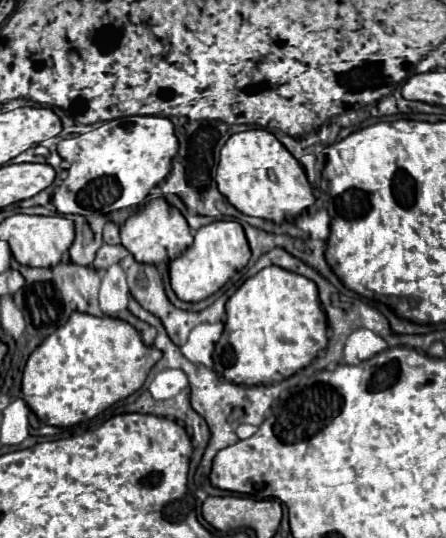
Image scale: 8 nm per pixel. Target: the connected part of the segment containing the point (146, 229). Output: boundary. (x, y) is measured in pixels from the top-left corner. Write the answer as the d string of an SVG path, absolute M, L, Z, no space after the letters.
M153 198L137 214L129 216L121 226L121 244L135 256L137 262L159 264L171 262L179 254L183 254L193 244L193 232L175 206L167 204L165 198Z

